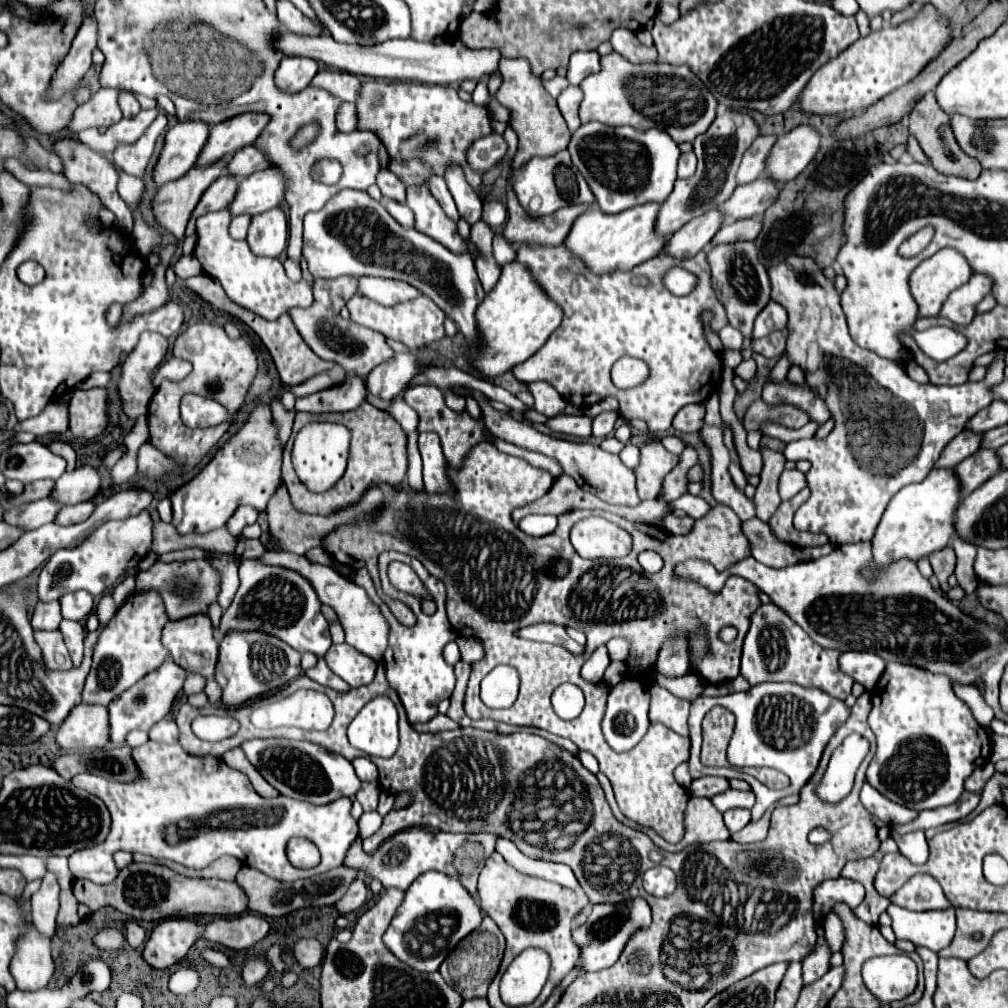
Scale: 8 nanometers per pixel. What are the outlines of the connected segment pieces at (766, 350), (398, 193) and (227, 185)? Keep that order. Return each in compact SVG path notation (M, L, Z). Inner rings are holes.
M787 329L775 331L763 339L755 339L753 341L753 351L761 353L763 357L781 357L785 353L785 345L787 345Z
M383 169L383 171L379 173L377 187L381 189L381 193L383 193L385 199L397 201L397 203L405 203L405 187L403 187L403 183L399 183L399 181L395 179L395 175L391 175L389 169Z
M223 173L205 193L203 193L203 199L199 201L199 207L195 207L193 215L195 217L201 217L209 211L219 211L219 209L225 209L233 203L235 199L235 193L237 193L237 179L229 173Z

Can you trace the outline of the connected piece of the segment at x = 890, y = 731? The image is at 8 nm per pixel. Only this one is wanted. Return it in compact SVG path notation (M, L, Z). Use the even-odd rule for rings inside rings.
M887 663L887 669L885 673L881 675L881 679L877 681L877 687L873 687L871 691L871 703L873 703L873 709L871 709L871 715L869 715L869 727L871 731L875 733L875 739L877 739L877 753L873 757L873 761L869 763L869 769L867 769L867 781L877 789L881 791L883 795L887 795L887 799L899 803L899 805L905 805L905 807L911 807L915 811L923 811L923 809L937 809L937 807L943 807L943 805L951 805L955 803L955 799L961 797L963 793L963 785L965 785L965 779L977 769L977 767L983 767L989 757L991 757L991 741L989 741L989 733L987 729L983 729L971 715L969 707L957 699L957 695L953 693L953 687L951 687L951 681L945 677L945 675L935 675L935 673L929 673L929 671L923 671L919 667L907 667L903 663Z

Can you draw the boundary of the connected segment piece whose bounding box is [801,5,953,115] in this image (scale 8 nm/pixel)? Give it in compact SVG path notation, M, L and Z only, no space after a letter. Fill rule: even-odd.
M933 5L923 7L913 19L897 27L883 27L857 39L831 63L825 63L803 91L801 109L807 113L835 115L851 113L875 105L887 93L907 85L915 79L953 39L951 17L939 13Z

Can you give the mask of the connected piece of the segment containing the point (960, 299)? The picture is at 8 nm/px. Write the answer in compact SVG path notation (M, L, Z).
M979 273L973 275L971 283L967 283L965 287L959 287L959 291L955 291L951 295L951 299L947 299L939 317L945 317L957 325L971 323L971 319L975 315L975 305L991 289L993 289L993 279L989 275L979 275Z

